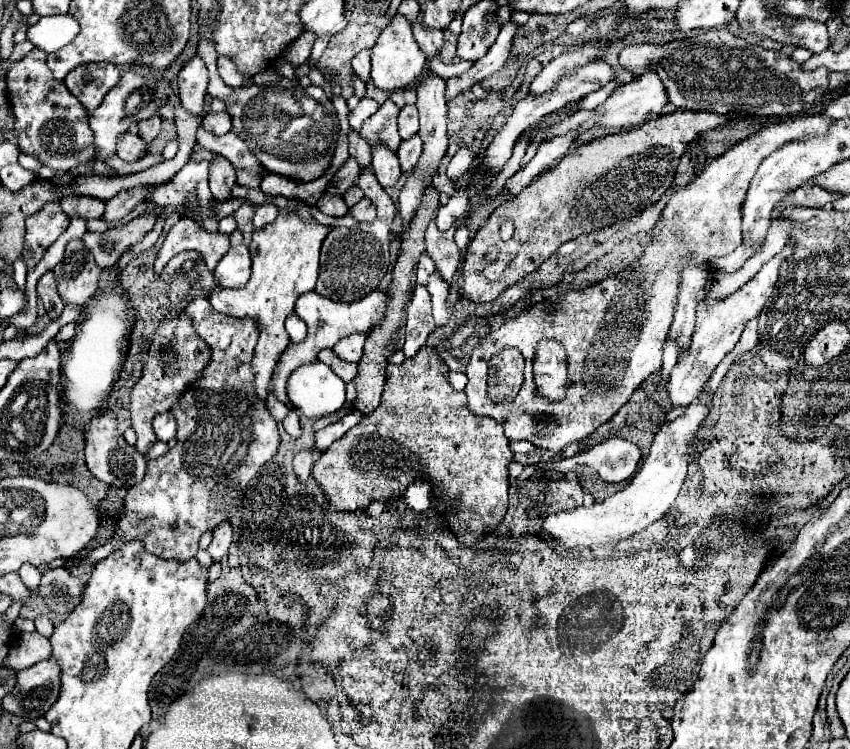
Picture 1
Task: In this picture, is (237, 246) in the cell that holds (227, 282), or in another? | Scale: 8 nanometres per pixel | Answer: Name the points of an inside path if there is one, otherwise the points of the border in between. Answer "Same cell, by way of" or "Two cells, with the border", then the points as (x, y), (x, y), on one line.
Same cell, by way of (230, 265)

